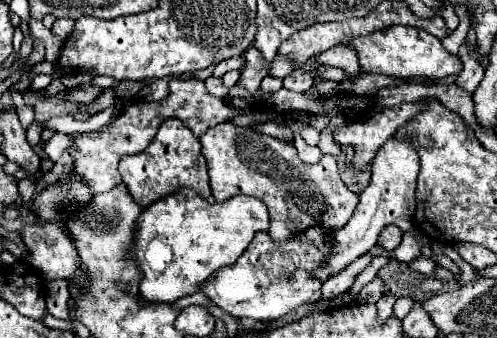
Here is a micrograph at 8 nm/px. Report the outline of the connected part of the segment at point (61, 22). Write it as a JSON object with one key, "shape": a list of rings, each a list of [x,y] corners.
{"shape":[[[57,19],[51,31],[53,31],[55,35],[59,35],[59,37],[65,39],[65,37],[73,31],[73,27],[75,27],[75,21],[73,21],[73,19]]]}

